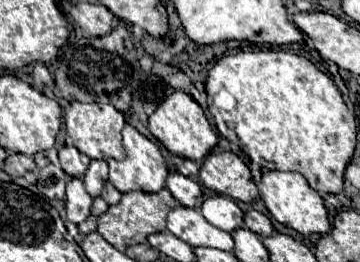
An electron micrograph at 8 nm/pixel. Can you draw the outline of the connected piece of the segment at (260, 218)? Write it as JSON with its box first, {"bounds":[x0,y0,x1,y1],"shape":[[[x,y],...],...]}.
{"bounds":[244,209,274,237],"shape":[[[254,209],[246,211],[246,213],[244,213],[244,223],[246,223],[246,227],[248,227],[250,231],[254,231],[254,233],[260,235],[260,237],[268,237],[268,235],[274,233],[272,221],[270,221],[264,213],[260,213],[260,211],[254,211]]]}

